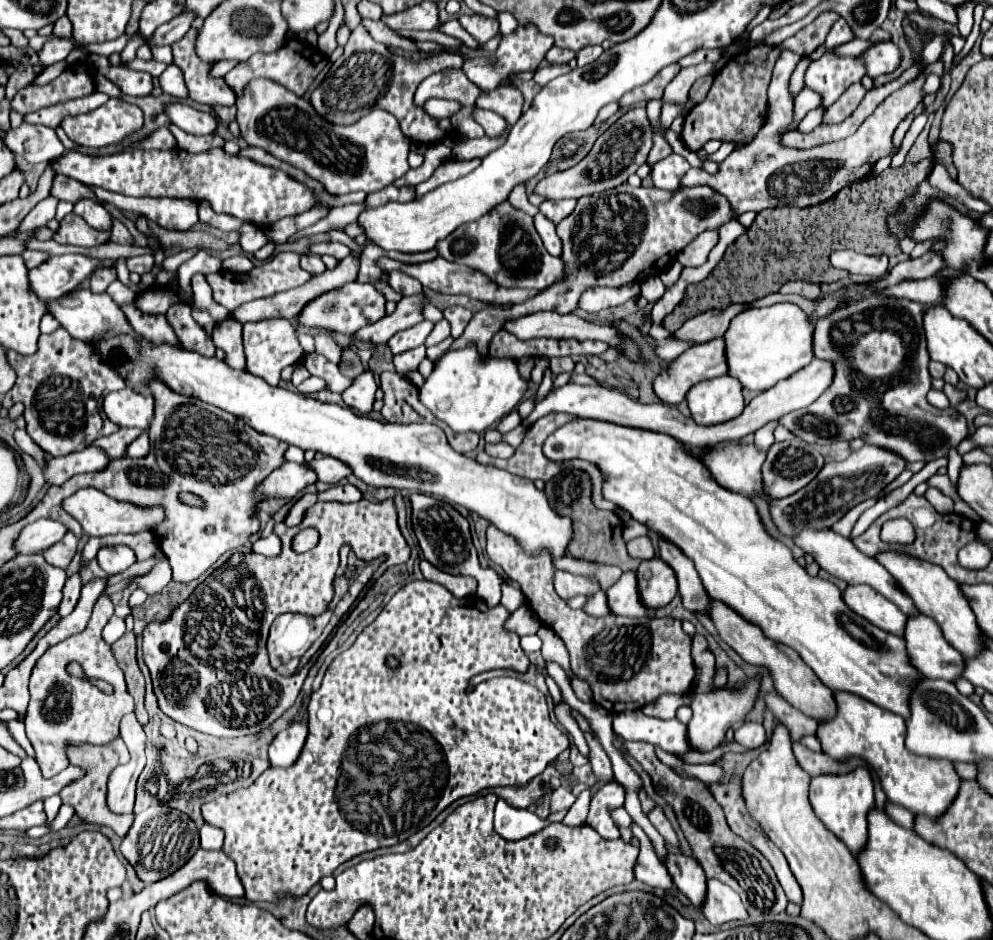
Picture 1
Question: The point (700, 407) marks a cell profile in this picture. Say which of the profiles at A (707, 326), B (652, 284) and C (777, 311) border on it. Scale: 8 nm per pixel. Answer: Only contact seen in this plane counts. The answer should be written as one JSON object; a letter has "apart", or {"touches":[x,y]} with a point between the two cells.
{"A":"apart","B":"apart","C":{"touches":[736,379]}}

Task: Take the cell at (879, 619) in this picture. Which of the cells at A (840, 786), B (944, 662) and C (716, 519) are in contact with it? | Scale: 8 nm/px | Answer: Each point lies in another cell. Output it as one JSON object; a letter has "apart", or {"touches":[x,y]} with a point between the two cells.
{"A":"apart","B":{"touches":[903,626]},"C":{"touches":[865,619]}}

